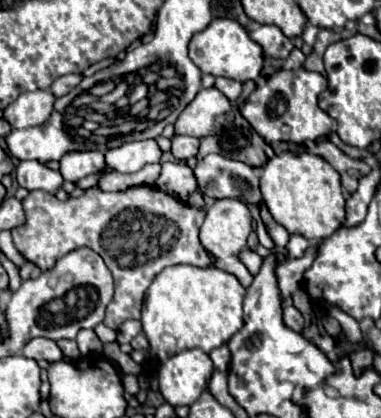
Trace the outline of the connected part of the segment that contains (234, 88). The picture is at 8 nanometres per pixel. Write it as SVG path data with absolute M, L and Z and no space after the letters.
M216 78L216 88L230 100L234 102L242 94L242 84L230 78Z

